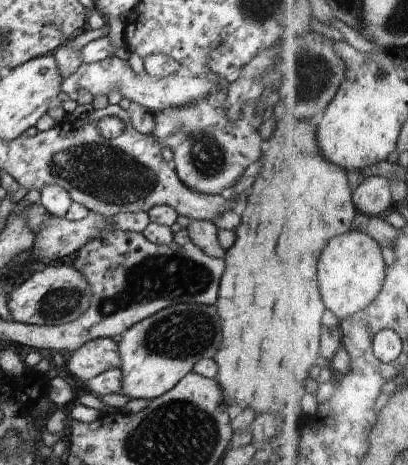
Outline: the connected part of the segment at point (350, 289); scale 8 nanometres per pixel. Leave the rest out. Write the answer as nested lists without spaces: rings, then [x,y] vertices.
[[[354,229],[337,236],[321,260],[321,286],[323,296],[338,318],[348,319],[371,306],[382,295],[390,274],[390,264],[386,260],[385,247],[369,232]]]

